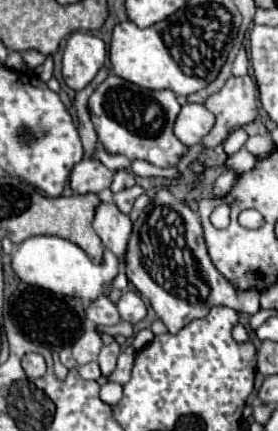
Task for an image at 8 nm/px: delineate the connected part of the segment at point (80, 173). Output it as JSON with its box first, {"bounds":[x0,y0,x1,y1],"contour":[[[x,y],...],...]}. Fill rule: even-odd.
{"bounds":[70,155,114,193],"contour":[[[86,155],[80,163],[74,165],[70,175],[70,187],[76,193],[100,193],[102,189],[110,187],[112,177],[114,171],[110,171],[100,161]]]}

